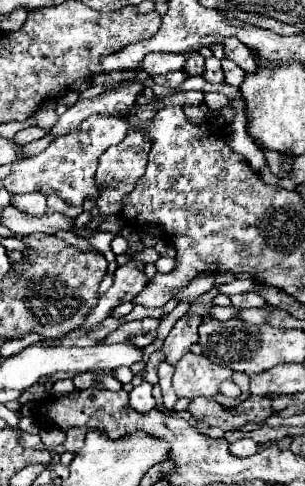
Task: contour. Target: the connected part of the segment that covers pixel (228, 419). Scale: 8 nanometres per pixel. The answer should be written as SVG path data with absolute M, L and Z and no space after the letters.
M247 397L239 401L235 407L223 407L221 403L209 399L191 399L187 411L197 419L207 423L209 427L241 429L247 423L261 423L273 415L271 397Z

